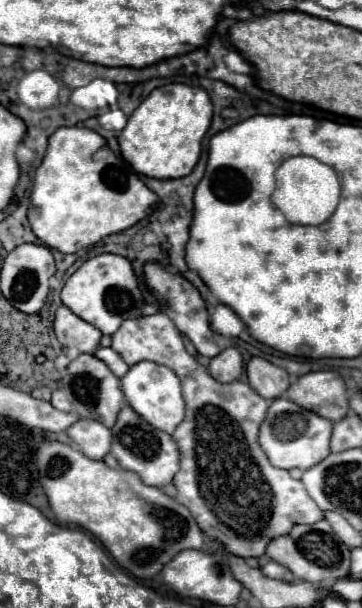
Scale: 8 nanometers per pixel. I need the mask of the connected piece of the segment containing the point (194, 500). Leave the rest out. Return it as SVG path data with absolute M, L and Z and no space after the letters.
M156 312L152 316L142 316L136 320L124 320L122 326L116 330L116 334L112 336L112 348L122 356L122 360L128 366L134 366L142 360L150 360L150 362L170 368L180 378L182 394L186 400L186 418L172 434L180 450L180 470L176 472L172 482L178 490L176 502L186 506L192 512L198 526L206 534L220 538L218 542L226 544L226 548L234 552L236 556L242 556L242 558L256 556L258 558L258 556L264 556L268 540L284 536L286 532L290 532L294 524L314 524L324 518L324 512L306 494L304 484L292 478L288 470L274 468L258 444L258 428L262 420L266 418L268 402L240 380L230 382L230 384L216 382L210 376L208 368L198 364L186 352L182 334L178 332L174 322L164 312Z

